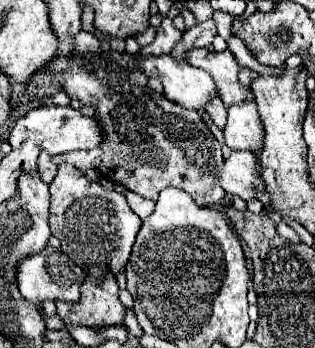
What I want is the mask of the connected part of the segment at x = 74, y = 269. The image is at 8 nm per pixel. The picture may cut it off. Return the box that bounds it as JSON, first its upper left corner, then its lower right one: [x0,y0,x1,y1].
[16,246,86,305]

